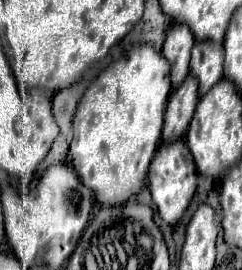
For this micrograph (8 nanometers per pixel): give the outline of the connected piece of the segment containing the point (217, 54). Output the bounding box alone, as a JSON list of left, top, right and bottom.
[191,42,223,96]

